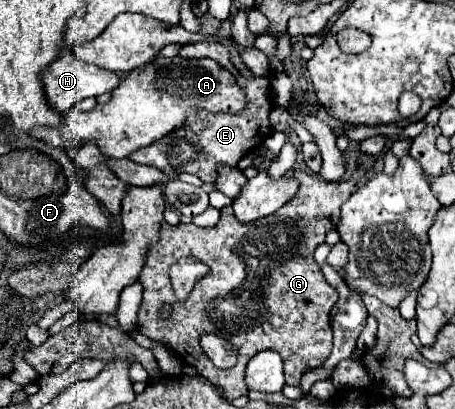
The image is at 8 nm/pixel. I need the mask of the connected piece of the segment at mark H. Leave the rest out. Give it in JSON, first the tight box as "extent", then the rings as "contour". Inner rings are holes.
{"extent":[39,50,119,112],"contour":[[[71,50],[63,52],[55,62],[51,62],[51,66],[47,66],[47,70],[43,70],[43,74],[39,74],[39,82],[43,86],[43,94],[49,100],[49,106],[55,106],[55,112],[63,112],[69,110],[73,104],[77,104],[83,98],[89,96],[99,96],[105,92],[111,92],[113,88],[119,86],[119,78],[115,72],[93,66],[93,64],[85,64],[79,58],[75,58],[75,54],[71,54]]]}

